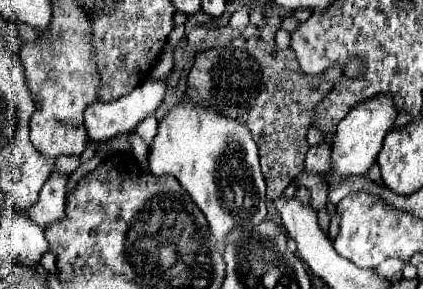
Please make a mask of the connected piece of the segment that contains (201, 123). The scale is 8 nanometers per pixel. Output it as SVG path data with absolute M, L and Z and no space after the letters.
M193 98L173 106L159 122L157 134L149 146L149 168L155 176L171 174L179 180L205 214L219 252L225 250L231 230L251 230L267 216L265 180L261 176L257 144L251 132L243 122L199 106Z

